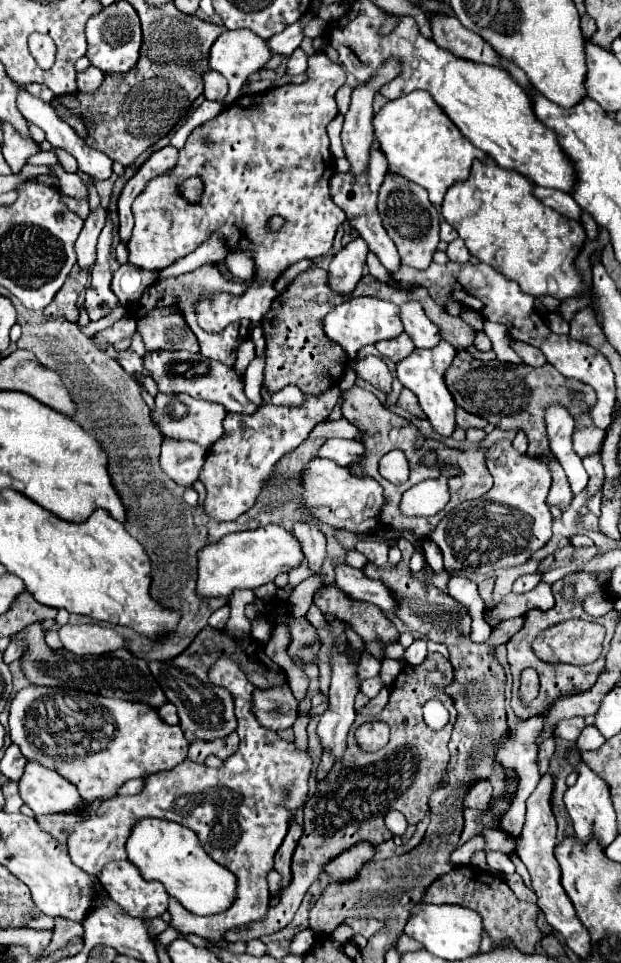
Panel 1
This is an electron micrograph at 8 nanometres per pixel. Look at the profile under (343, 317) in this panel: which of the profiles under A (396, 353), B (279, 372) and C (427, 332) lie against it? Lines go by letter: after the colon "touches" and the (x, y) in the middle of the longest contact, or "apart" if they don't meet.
A: touches (389, 338)
B: touches (328, 336)
C: touches (401, 319)

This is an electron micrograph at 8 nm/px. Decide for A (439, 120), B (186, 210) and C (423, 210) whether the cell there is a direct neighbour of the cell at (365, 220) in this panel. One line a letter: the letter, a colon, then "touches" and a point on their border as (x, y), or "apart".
A: touches (381, 150)
B: touches (333, 200)
C: touches (381, 220)

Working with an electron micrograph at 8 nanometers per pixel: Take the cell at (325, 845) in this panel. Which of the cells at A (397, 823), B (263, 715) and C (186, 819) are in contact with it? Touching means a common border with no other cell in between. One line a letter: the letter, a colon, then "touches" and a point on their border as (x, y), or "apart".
A: touches (402, 815)
B: apart
C: touches (245, 924)

